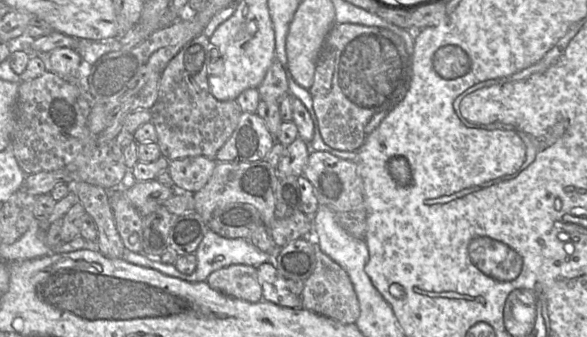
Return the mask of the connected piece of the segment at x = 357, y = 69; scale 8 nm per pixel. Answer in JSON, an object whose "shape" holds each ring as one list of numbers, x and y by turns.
{"shape":[[334,23,319,52,313,83,309,89,323,141,333,149,358,151,364,143,365,126,371,117,380,111,396,108,407,95,411,81,411,56,400,36,377,26]]}

